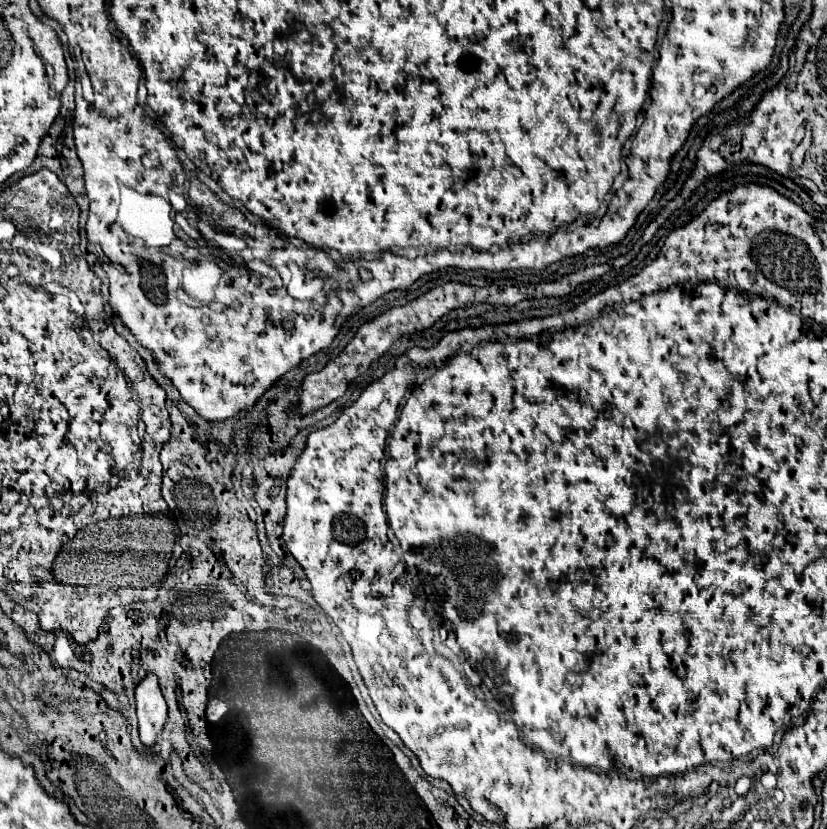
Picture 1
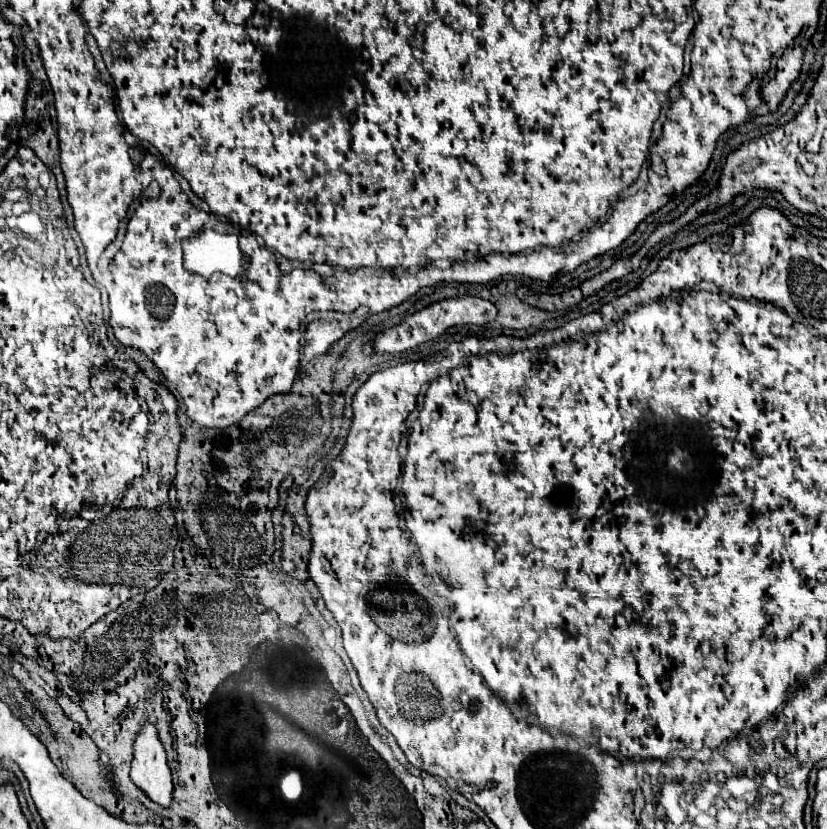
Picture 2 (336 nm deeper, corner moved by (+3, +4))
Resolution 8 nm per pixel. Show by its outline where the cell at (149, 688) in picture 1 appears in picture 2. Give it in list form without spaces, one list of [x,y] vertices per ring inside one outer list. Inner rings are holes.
[[[144,722],[134,742],[130,778],[152,802],[164,808],[172,806],[172,774],[166,762],[164,746],[150,722]]]

